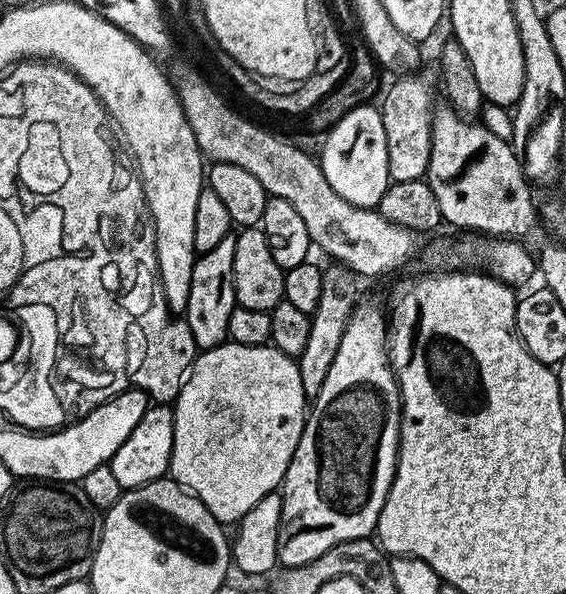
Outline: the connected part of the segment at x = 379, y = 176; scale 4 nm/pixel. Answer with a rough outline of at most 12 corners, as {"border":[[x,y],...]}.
{"border":[[369,103],[324,134],[319,164],[347,203],[376,209],[391,184]]}

